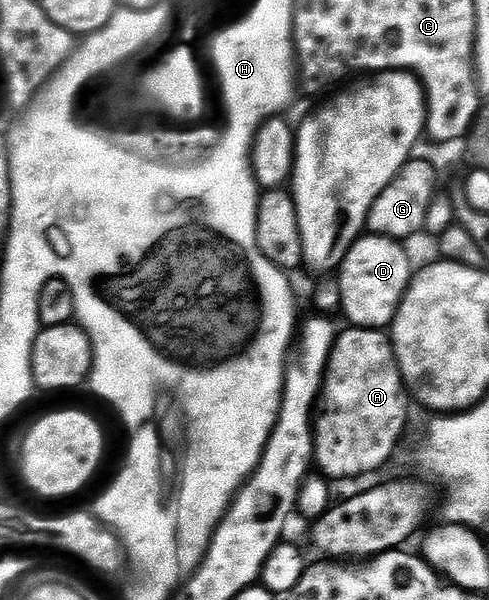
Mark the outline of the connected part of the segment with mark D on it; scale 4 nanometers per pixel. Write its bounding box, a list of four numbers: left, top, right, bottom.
[337,234,413,329]

